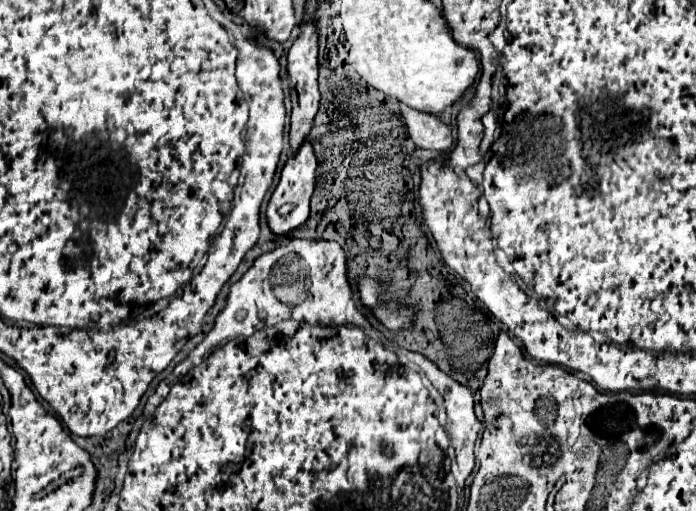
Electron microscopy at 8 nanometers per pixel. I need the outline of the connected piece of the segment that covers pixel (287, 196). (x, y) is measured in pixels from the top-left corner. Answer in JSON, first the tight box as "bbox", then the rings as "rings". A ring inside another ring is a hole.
{"bbox":[266,142,316,236],"rings":[[[304,142],[302,148],[296,152],[296,156],[290,156],[284,170],[282,170],[282,176],[280,176],[280,184],[276,186],[276,190],[272,192],[270,200],[268,200],[268,208],[266,208],[266,218],[268,218],[268,226],[272,230],[272,234],[276,236],[286,236],[288,232],[292,232],[294,228],[298,228],[300,224],[304,224],[308,220],[308,214],[310,214],[310,190],[314,188],[316,180],[314,180],[314,172],[316,172],[316,156],[312,152],[312,146],[310,142]],[[282,204],[292,204],[294,210],[288,214],[288,216],[280,216],[278,214],[278,208]]]}

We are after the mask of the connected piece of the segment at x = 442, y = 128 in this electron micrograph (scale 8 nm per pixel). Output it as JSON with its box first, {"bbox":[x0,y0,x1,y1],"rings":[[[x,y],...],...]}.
{"bbox":[400,104,454,152],"rings":[[[400,104],[400,114],[406,122],[410,138],[416,142],[418,148],[438,150],[438,152],[452,150],[454,146],[452,130],[438,116],[412,110],[406,104]]]}

